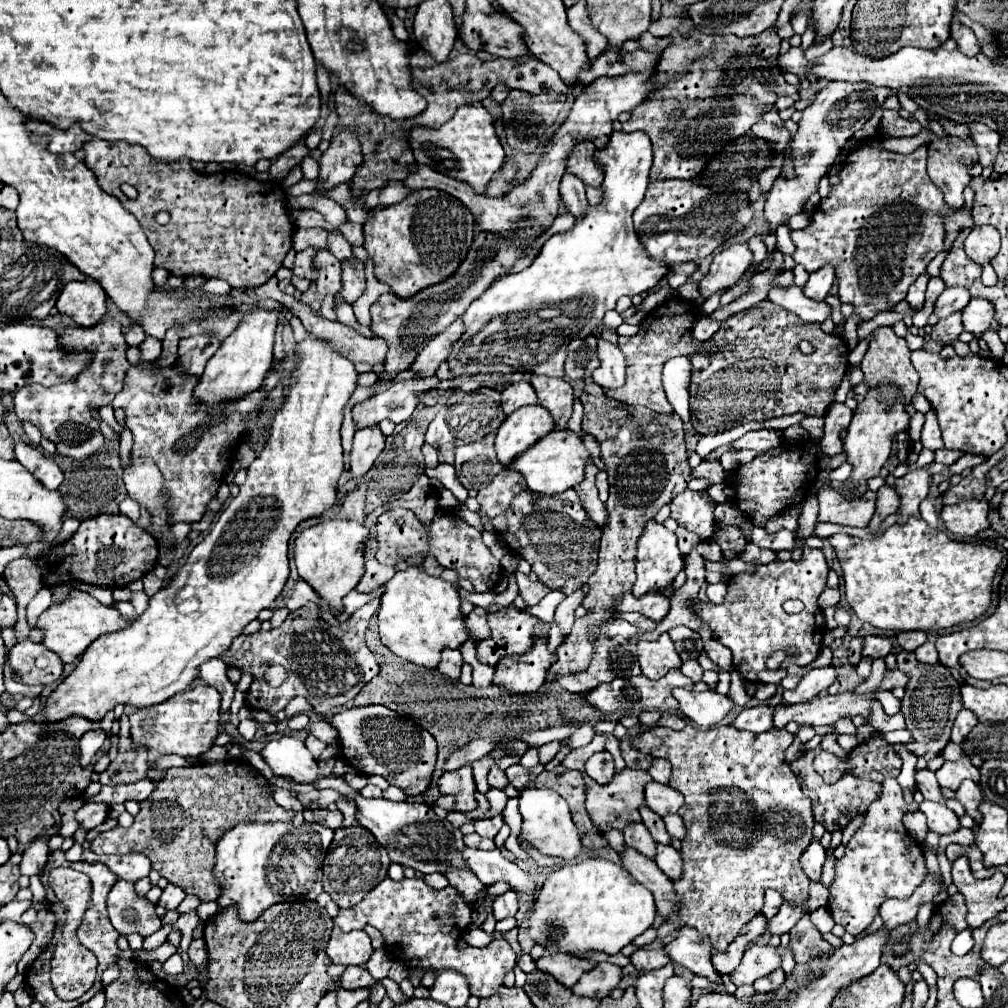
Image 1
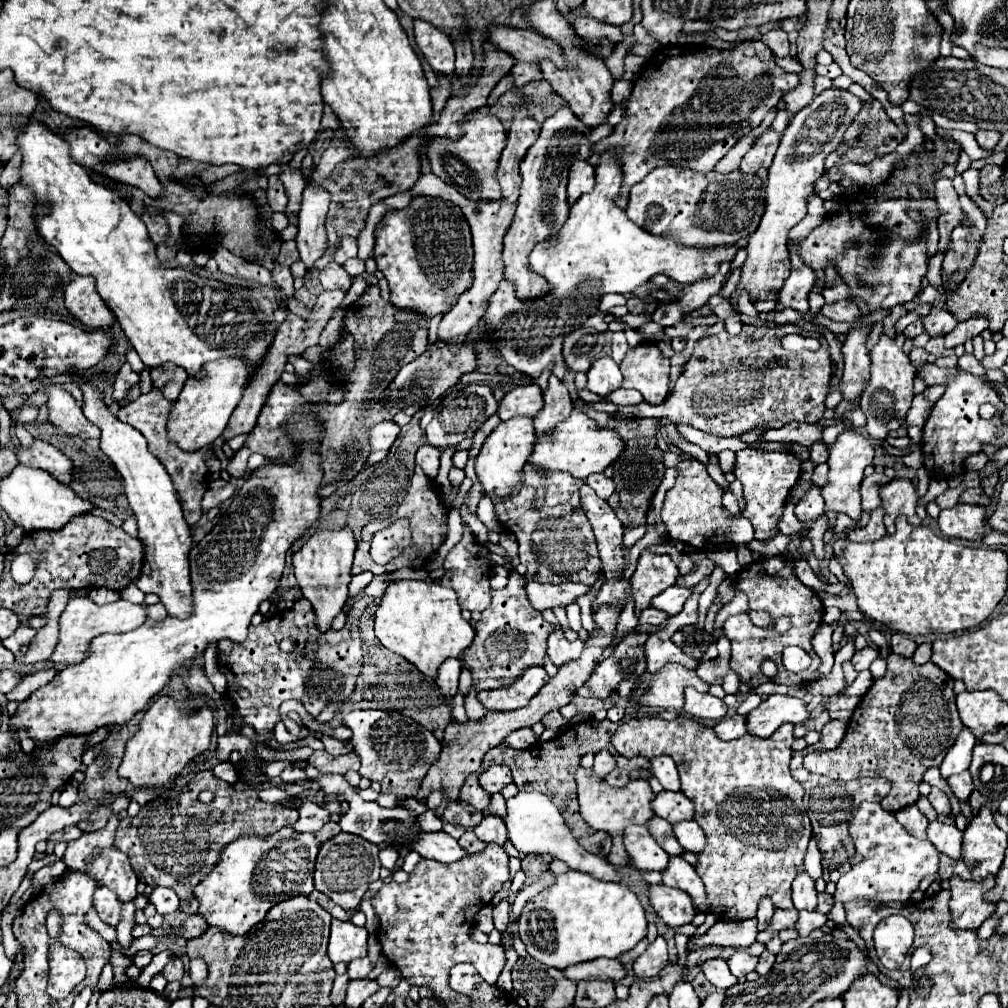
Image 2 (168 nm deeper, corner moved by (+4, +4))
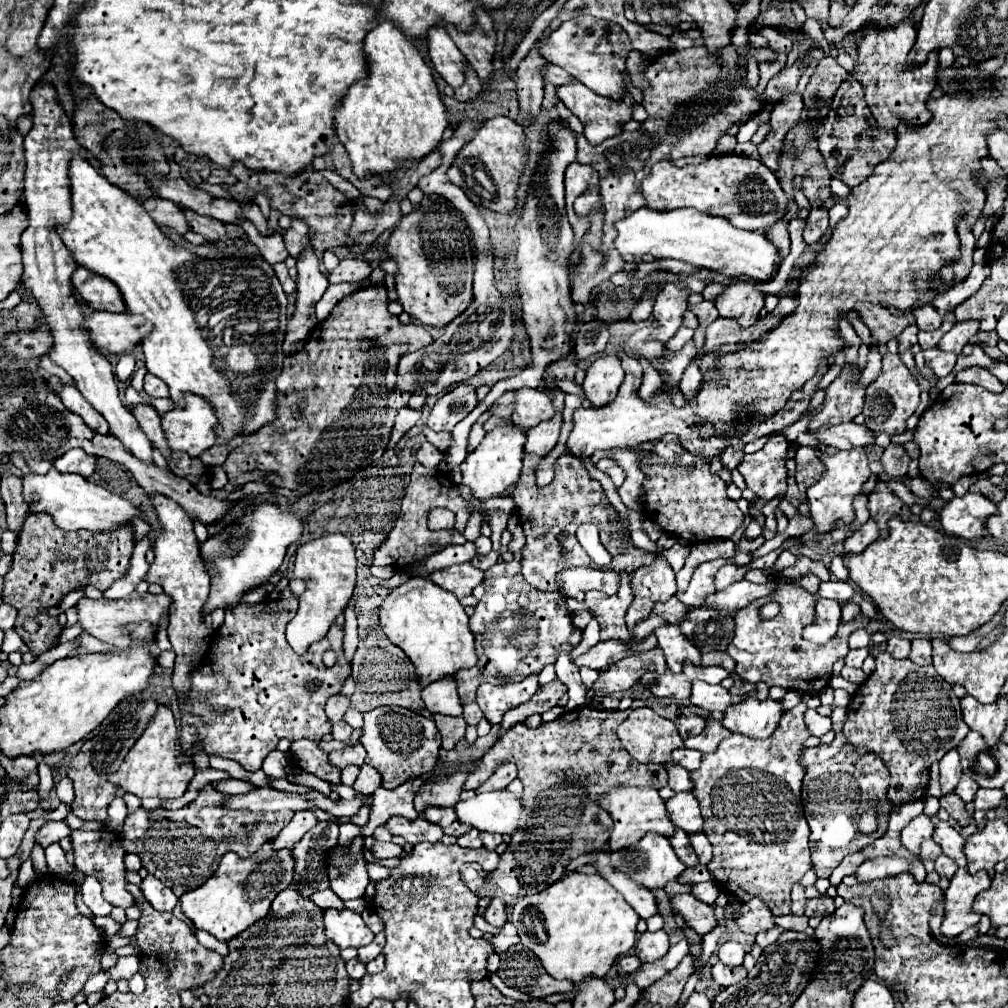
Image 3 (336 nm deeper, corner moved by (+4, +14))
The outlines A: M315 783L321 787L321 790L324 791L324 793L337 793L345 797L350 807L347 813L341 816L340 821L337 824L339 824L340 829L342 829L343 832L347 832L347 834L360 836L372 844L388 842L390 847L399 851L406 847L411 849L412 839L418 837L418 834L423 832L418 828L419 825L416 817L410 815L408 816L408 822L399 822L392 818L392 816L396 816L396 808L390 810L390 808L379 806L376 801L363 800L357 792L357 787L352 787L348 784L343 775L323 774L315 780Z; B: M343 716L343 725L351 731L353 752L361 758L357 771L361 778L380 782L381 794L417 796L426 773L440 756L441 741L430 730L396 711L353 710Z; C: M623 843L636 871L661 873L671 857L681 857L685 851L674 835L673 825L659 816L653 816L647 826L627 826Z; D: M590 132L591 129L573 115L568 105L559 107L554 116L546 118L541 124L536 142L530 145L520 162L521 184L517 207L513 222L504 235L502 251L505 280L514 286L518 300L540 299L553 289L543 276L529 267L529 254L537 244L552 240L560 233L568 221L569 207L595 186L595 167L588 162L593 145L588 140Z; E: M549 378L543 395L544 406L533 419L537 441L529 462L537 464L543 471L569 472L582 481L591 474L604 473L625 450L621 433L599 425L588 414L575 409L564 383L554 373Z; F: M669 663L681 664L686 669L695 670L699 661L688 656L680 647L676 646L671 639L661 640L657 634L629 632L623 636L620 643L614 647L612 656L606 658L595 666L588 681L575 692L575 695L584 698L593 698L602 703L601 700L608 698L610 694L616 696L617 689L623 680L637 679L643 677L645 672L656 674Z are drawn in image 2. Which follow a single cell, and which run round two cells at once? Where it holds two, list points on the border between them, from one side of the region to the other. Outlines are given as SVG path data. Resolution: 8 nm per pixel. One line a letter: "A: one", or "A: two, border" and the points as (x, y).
A: one
B: one
C: two, border (647, 826), (651, 837), (670, 857)
D: two, border (587, 161), (576, 160), (569, 167), (566, 180), (566, 201), (569, 206)
E: two, border (574, 408), (567, 418), (555, 426), (552, 432), (541, 435), (537, 439)
F: two, border (649, 634), (643, 646), (647, 671)

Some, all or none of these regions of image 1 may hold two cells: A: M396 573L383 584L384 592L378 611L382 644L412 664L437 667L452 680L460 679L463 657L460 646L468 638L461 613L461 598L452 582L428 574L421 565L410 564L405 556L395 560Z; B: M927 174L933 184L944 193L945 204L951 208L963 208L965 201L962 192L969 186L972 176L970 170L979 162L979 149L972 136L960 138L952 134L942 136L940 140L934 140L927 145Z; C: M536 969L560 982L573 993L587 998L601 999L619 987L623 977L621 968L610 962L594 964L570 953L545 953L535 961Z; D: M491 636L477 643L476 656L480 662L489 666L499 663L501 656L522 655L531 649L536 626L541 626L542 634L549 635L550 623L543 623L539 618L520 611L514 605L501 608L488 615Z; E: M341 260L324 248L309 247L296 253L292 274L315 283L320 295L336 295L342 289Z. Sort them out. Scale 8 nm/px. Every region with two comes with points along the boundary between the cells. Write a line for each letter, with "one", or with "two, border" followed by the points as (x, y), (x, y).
A: two, border (459, 648), (446, 646), (440, 652), (437, 666)
B: one
C: two, border (595, 965), (588, 969), (571, 986), (571, 989)
D: one
E: two, border (319, 248), (312, 257), (312, 269), (316, 273), (314, 281)

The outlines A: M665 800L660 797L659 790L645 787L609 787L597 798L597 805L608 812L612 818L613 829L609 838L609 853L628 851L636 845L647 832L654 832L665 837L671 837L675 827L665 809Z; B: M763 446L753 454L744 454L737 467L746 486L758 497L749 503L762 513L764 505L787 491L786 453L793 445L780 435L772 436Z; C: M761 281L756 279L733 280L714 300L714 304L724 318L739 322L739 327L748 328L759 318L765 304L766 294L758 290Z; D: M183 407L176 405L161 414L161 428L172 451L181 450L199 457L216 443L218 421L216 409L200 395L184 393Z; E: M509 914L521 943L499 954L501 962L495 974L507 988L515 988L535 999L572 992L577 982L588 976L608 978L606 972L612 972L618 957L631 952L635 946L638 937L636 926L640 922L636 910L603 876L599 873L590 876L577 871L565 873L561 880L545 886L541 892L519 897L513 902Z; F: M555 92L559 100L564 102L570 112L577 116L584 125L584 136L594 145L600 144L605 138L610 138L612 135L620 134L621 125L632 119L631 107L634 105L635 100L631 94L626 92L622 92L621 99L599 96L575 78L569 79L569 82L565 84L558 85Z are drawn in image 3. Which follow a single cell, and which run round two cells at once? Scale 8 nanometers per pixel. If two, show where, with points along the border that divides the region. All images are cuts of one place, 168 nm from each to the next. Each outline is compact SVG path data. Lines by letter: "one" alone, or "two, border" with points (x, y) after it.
A: one
B: one
C: one
D: one
E: two, border (520, 943), (525, 945), (540, 960), (543, 967), (553, 977), (569, 979), (575, 984)
F: one

